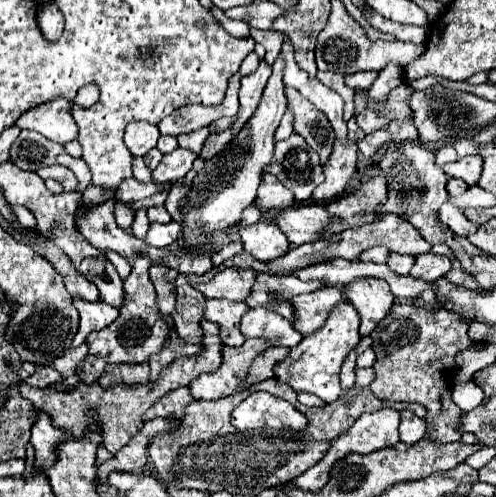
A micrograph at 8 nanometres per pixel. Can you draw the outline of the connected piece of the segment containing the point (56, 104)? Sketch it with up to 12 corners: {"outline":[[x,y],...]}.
{"outline":[[66,99],[23,113],[20,129],[62,145],[78,137]]}

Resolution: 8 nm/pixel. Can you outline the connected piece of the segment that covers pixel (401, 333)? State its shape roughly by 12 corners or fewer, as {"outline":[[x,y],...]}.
{"outline":[[394,303],[370,333],[386,401],[428,409],[436,443],[462,437],[450,399],[472,347],[446,309]]}

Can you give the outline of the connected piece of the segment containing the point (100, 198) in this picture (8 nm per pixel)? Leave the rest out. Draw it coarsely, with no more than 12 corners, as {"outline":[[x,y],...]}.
{"outline":[[88,185],[82,194],[84,204],[100,205],[114,197],[102,187]]}

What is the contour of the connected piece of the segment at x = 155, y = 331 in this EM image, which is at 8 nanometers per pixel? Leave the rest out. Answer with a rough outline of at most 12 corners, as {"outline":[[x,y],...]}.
{"outline":[[134,259],[120,317],[88,337],[82,381],[142,365],[168,341],[148,269]]}

